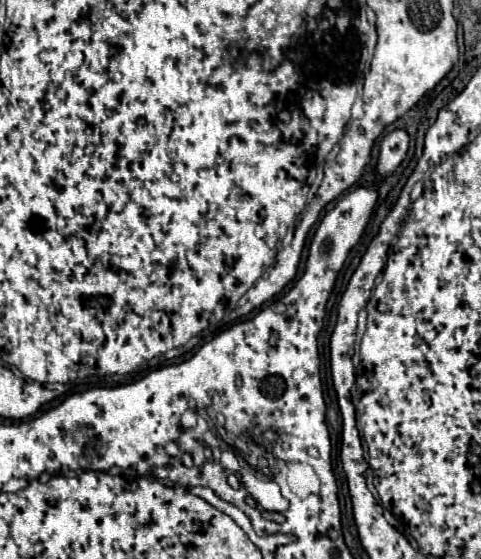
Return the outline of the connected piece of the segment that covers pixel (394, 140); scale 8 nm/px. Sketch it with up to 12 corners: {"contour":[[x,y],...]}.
{"contour":[[405,131],[389,133],[379,151],[377,173],[389,175],[409,147]]}

